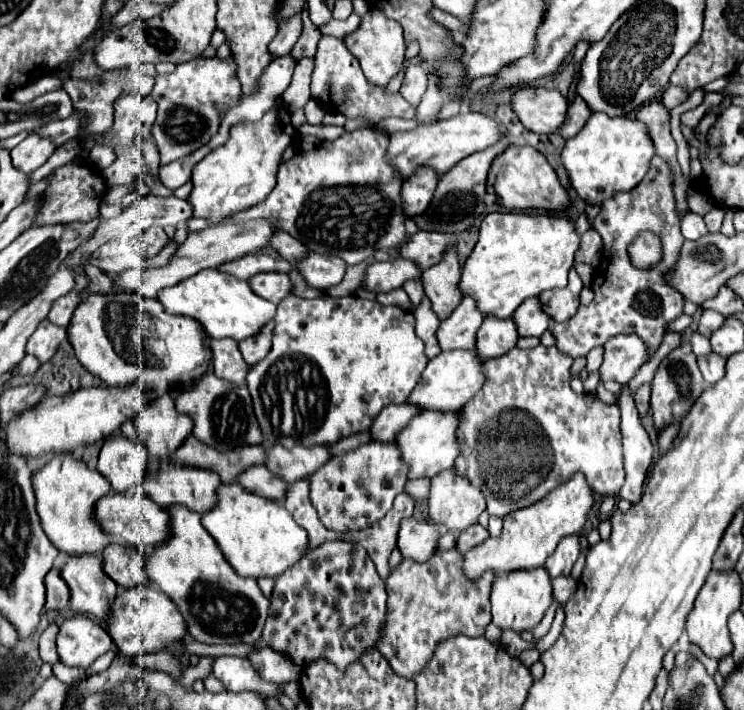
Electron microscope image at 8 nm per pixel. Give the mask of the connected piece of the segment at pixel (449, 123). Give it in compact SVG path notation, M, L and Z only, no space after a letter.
M469 111L469 113L461 113L457 117L451 117L447 121L435 121L435 123L419 125L413 131L393 133L387 153L389 153L391 165L395 167L395 171L399 173L399 177L403 181L407 177L411 177L411 173L415 173L415 169L419 169L419 167L429 167L441 177L455 163L465 159L467 155L483 151L489 145L497 143L501 135L503 135L503 131L501 131L501 127L497 125L497 121L493 117Z

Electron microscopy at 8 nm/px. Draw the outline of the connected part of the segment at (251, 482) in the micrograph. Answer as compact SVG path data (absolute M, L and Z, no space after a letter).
M251 467L247 471L243 471L237 481L249 489L255 495L261 495L265 499L271 501L279 501L285 503L285 491L287 491L287 483L281 481L279 477L275 477L273 473L269 473L265 467Z

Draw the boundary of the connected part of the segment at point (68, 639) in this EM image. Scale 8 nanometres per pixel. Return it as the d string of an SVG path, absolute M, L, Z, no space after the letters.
M85 615L65 619L57 635L59 661L67 667L87 669L99 655L111 649L107 631Z

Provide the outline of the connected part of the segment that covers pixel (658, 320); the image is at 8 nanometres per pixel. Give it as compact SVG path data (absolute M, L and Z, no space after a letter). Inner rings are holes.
M653 157L647 177L643 177L643 181L631 193L617 193L615 197L607 199L595 217L593 227L603 239L603 257L591 285L595 299L587 307L579 307L575 317L569 321L555 323L551 327L557 339L557 349L575 359L587 355L591 347L603 345L619 333L637 333L649 345L649 351L655 353L665 335L665 325L683 315L685 303L681 293L663 281L663 273L675 265L683 245L673 193L673 171L667 161ZM641 231L653 231L663 245L659 265L649 269L637 269L627 253L627 247Z

